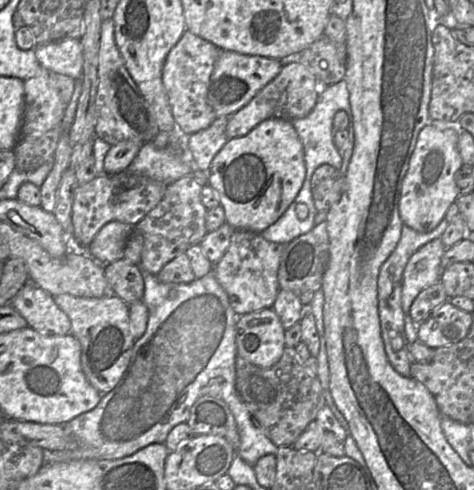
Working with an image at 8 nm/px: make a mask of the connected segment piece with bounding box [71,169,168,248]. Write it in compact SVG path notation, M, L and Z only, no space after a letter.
M127 169L122 172L116 173L116 174L104 174L103 173L101 175L98 175L96 178L94 178L90 182L82 185L82 186L79 186L76 191L75 200L74 200L74 204L72 207L72 224L73 224L73 226L72 226L71 248L72 248L72 242L74 242L74 241L82 247L88 247L90 245L90 243L93 241L93 239L95 238L95 236L98 234L98 232L101 230L101 228L109 222L119 221L119 222L131 224L133 226L136 225L151 210L153 210L158 205L158 203L163 199L167 186L168 185L166 185L160 181L157 181L157 180L151 179L149 177L134 173L132 171L128 171Z

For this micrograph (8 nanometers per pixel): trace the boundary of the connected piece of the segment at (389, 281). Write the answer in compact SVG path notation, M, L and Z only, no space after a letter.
M444 218L439 225L429 233L420 233L406 226L402 227L400 239L390 256L382 264L378 276L378 314L380 320L381 336L384 349L391 366L404 377L411 376L412 360L409 353L409 342L405 334L404 318L405 313L402 309L401 291L404 268L409 258L426 243L440 238L447 228L449 222Z

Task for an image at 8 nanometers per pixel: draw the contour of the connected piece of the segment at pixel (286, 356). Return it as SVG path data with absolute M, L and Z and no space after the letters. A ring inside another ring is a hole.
M285 347L280 360L270 368L257 367L237 355L236 389L259 426L277 447L292 446L308 425L315 421L325 399L317 375L312 374L301 362L295 348ZM257 375L267 380L275 389L274 399L267 404L254 402L250 397L249 379Z

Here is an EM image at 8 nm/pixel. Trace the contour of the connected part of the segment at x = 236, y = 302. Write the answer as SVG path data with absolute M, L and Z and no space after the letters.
M243 229L233 231L228 249L214 264L212 272L238 316L273 308L280 290L278 270L286 245L268 241L261 233Z

